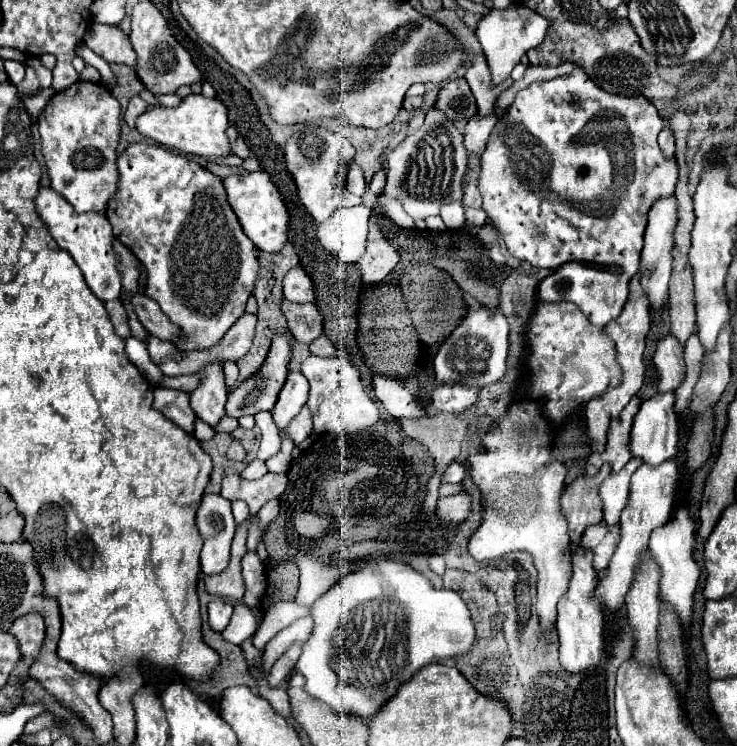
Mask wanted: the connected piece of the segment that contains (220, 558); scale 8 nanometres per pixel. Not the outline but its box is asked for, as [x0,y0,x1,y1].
[196,493,236,575]

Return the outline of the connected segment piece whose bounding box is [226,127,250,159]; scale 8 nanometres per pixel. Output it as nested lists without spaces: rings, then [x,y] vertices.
[[[228,127],[226,135],[228,135],[228,141],[230,141],[230,151],[232,151],[232,155],[238,155],[238,157],[242,157],[242,159],[244,159],[244,157],[250,157],[250,151],[248,151],[244,139],[238,135],[238,131],[236,131],[234,127]]]

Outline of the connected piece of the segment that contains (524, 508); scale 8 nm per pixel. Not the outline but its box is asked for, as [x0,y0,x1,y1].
[468,399,572,639]

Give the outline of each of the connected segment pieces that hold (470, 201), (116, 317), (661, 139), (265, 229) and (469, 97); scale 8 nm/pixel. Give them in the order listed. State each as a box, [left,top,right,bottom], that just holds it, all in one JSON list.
[[462,159,482,209],[104,299,130,339],[658,125,674,157],[222,171,288,253],[436,77,476,121]]

